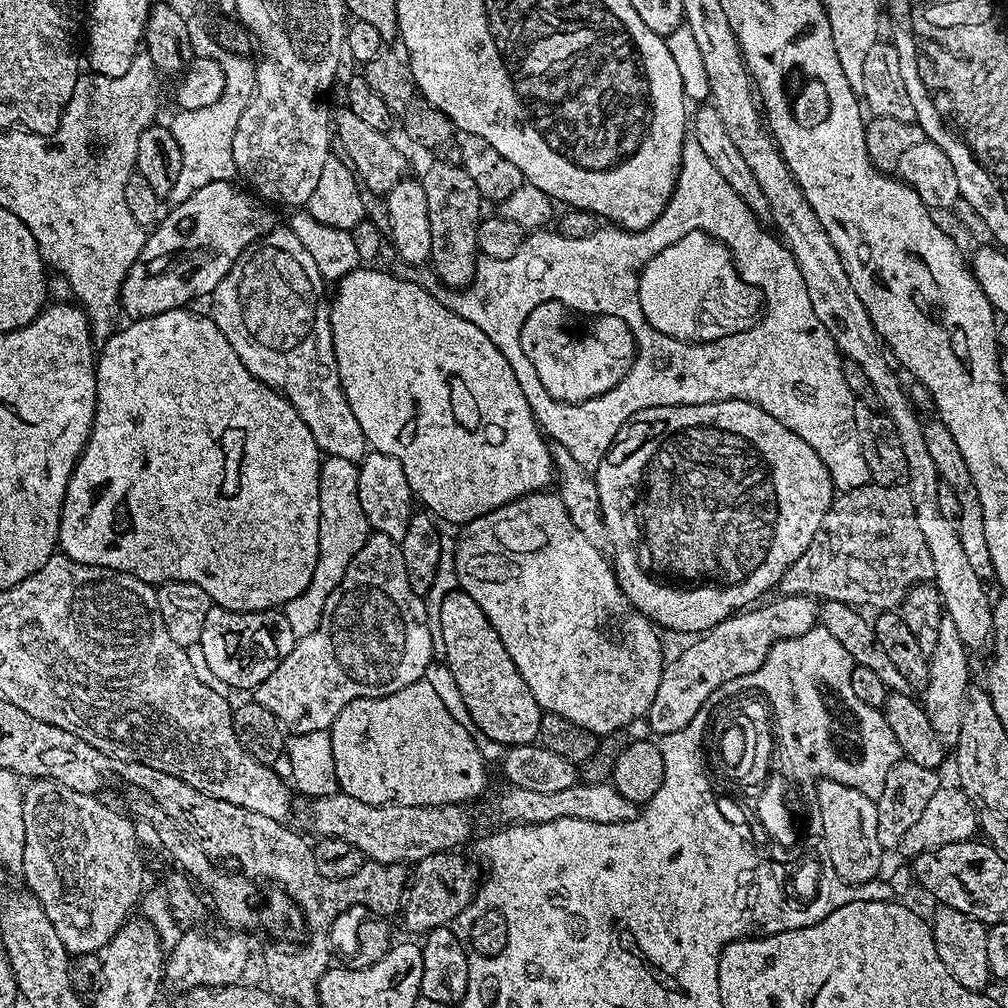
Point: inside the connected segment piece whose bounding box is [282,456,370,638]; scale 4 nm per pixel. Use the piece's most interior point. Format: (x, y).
(344, 528)

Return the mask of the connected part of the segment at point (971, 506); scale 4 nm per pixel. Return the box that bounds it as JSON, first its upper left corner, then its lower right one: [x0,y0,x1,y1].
[923,422,994,582]

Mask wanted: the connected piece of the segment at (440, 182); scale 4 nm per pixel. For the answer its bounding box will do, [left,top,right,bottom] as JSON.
[422,160,482,290]

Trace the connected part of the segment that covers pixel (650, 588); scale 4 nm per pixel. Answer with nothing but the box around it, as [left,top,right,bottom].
[594,400,834,634]

